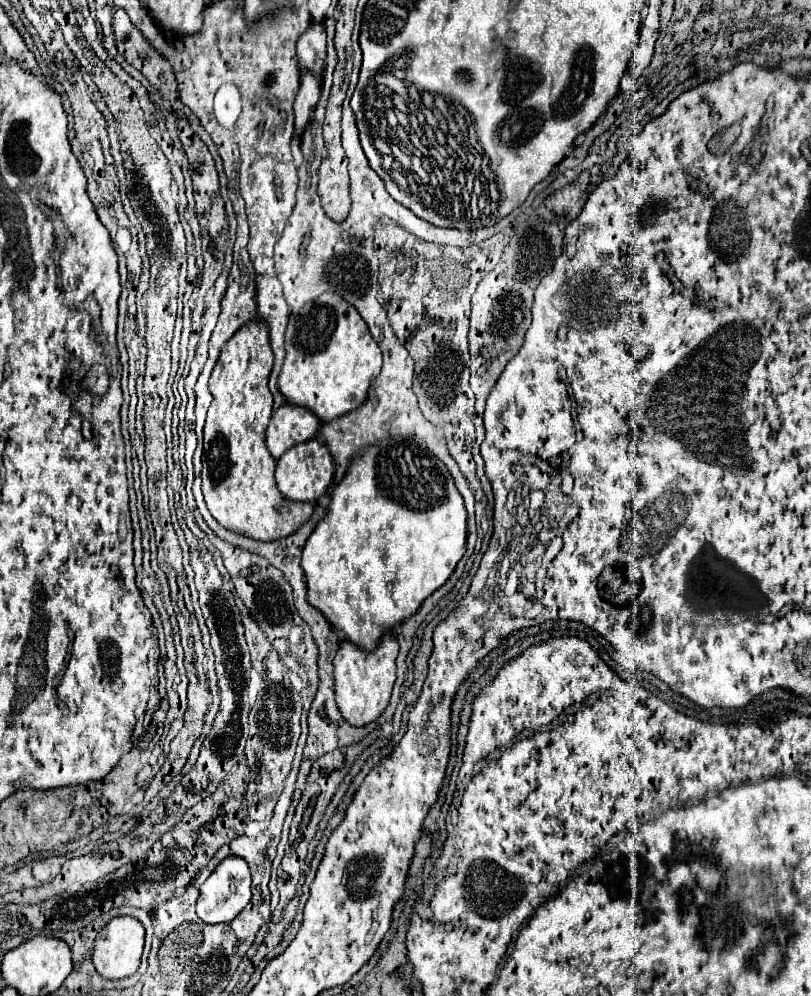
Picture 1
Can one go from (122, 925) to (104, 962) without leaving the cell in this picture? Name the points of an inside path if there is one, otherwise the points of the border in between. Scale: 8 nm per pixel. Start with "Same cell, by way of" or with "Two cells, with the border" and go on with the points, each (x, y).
Same cell, by way of (113, 944)

